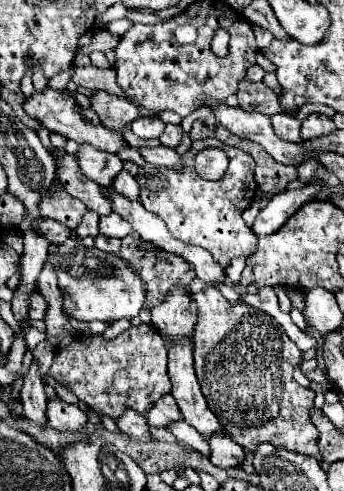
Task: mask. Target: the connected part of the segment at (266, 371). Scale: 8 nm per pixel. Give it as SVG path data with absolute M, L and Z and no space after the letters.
M205 287L201 293L191 295L191 299L197 305L193 333L195 375L209 409L217 415L223 429L233 437L233 441L249 451L253 451L257 443L269 441L287 451L321 459L317 449L317 427L313 427L309 415L315 393L293 379L293 369L301 361L301 349L285 335L283 327L271 315L249 305L231 305L215 287Z

